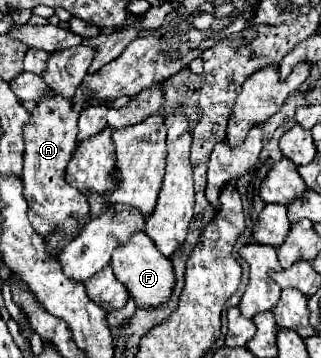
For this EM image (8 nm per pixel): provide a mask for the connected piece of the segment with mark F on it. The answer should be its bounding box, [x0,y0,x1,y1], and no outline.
[111,233,175,309]

